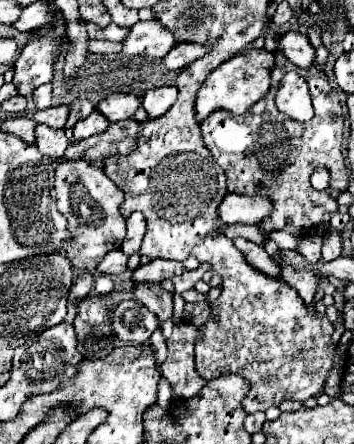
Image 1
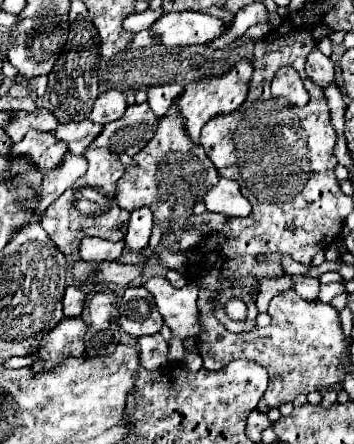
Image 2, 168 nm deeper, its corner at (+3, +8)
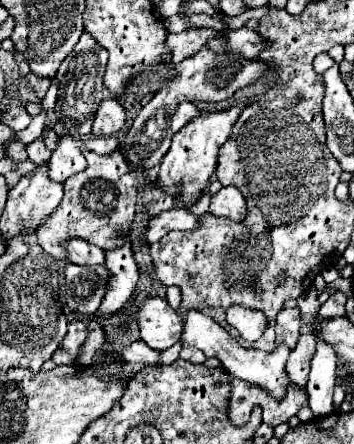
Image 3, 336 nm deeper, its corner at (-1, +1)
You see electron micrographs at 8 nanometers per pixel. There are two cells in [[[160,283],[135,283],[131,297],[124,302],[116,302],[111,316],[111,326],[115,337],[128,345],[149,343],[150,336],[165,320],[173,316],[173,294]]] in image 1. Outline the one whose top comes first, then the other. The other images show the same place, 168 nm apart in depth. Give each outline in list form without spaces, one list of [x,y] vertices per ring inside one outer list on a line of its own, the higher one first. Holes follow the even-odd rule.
[[[135,283],[131,298],[149,308],[162,323],[173,316],[173,294],[160,283]]]
[[[131,297],[116,302],[111,316],[115,337],[128,345],[149,343],[150,336],[157,331],[161,322],[149,308]]]

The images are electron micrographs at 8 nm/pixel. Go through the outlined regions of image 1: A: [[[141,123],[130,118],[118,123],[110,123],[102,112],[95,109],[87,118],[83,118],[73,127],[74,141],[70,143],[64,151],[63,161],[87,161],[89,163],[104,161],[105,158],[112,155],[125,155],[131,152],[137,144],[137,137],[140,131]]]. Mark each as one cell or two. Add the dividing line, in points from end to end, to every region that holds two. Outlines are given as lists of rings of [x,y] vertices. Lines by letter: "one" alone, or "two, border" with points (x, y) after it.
A: two, border (111, 123), (104, 131), (74, 141)

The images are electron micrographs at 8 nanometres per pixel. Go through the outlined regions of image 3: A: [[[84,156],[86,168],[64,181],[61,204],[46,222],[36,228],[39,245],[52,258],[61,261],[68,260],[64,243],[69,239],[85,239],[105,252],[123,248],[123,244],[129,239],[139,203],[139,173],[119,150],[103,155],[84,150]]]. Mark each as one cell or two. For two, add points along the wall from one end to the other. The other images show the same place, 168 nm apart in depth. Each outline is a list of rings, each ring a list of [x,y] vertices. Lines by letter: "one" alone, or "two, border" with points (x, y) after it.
A: one

